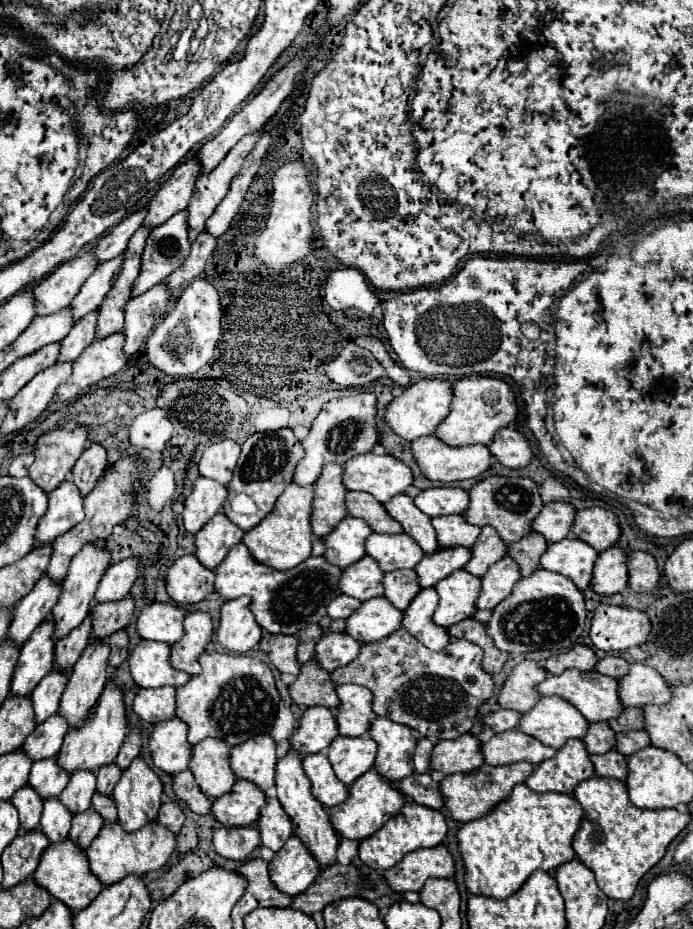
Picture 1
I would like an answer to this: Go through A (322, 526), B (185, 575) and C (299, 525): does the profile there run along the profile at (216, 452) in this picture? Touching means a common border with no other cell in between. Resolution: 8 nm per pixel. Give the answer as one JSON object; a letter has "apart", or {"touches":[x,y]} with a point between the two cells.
{"A":"apart","B":"apart","C":"apart"}

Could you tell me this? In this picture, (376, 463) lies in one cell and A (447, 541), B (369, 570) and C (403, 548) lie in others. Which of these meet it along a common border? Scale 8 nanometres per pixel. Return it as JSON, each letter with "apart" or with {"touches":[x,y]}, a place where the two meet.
{"A":"apart","B":"apart","C":"apart"}

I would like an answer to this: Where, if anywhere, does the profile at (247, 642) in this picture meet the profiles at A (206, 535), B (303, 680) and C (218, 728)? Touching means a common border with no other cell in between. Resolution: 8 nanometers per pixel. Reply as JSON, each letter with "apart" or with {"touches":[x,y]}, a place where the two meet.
{"A":"apart","B":"apart","C":{"touches":[236,653]}}

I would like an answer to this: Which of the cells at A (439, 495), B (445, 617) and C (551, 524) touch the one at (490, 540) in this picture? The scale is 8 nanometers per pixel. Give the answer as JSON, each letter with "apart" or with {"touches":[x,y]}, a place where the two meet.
{"A":"apart","B":{"touches":[470,573]},"C":"apart"}

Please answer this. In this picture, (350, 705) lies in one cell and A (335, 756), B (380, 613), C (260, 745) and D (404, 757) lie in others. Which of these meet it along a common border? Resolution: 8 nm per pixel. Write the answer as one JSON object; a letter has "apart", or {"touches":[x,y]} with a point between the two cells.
{"A":{"touches":[352,736]},"B":"apart","C":"apart","D":{"touches":[369,724]}}

